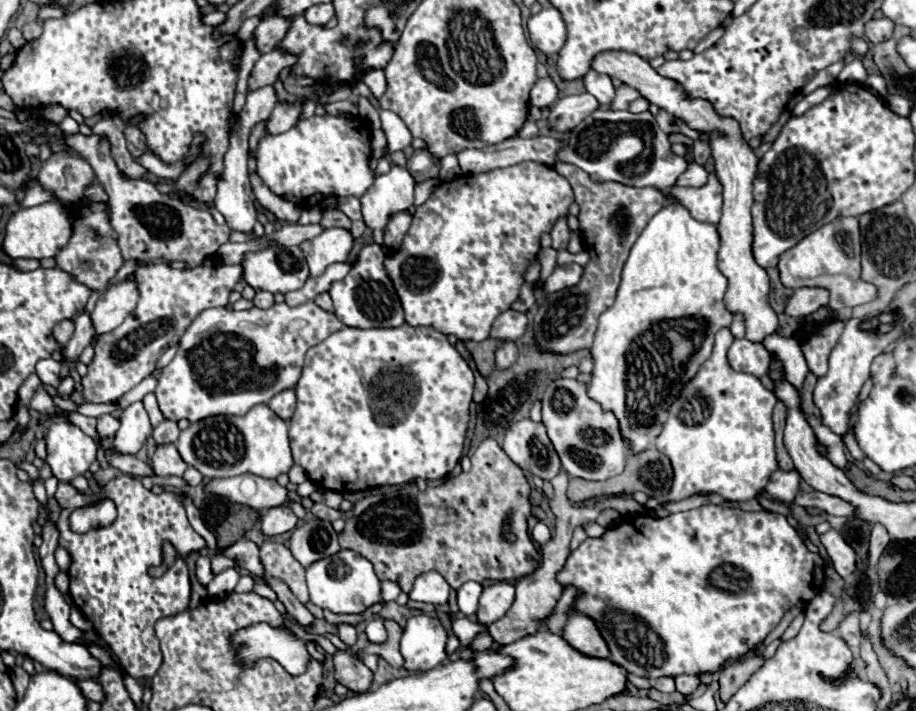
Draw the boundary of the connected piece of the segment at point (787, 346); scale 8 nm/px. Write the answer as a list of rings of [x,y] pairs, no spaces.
[[[770,336],[770,340],[766,340],[766,346],[784,364],[784,372],[786,372],[786,378],[790,380],[790,384],[794,384],[800,390],[800,386],[806,378],[806,372],[808,372],[800,342],[796,338]]]

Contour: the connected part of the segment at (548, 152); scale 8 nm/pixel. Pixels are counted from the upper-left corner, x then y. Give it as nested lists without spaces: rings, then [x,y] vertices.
[[[512,136],[502,144],[486,146],[480,150],[462,150],[458,152],[458,162],[464,174],[482,174],[494,168],[506,168],[526,160],[552,166],[556,162],[554,160],[556,150],[558,150],[558,138]]]

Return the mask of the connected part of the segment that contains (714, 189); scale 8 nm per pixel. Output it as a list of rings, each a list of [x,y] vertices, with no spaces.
[[[708,172],[708,182],[700,188],[672,188],[670,198],[682,200],[696,220],[716,224],[722,210],[722,184],[716,172]]]

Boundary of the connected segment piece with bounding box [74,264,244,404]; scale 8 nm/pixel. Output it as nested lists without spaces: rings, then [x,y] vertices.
[[[168,264],[138,268],[134,272],[134,282],[140,294],[138,306],[114,332],[100,336],[94,346],[96,356],[92,364],[88,364],[88,374],[82,378],[84,390],[82,394],[74,394],[74,400],[78,404],[116,402],[154,370],[158,358],[180,340],[182,332],[190,326],[190,320],[194,320],[198,312],[228,304],[228,294],[242,280],[242,274],[242,264],[214,264],[198,266],[194,270],[174,270]]]

